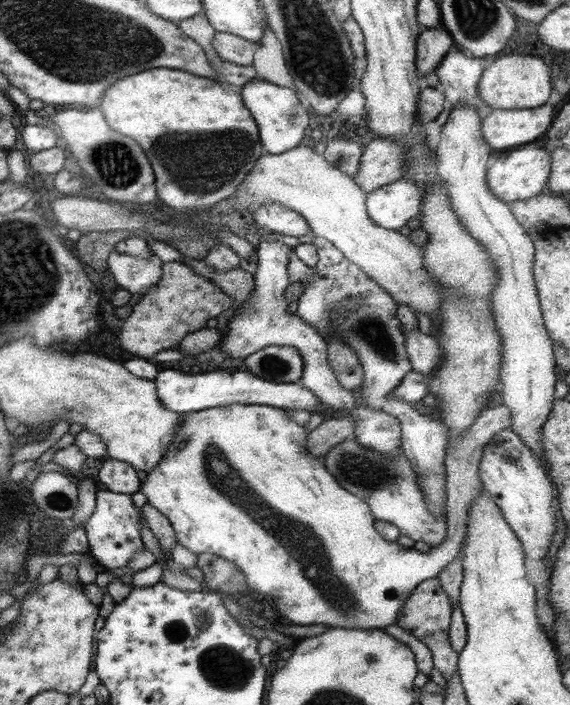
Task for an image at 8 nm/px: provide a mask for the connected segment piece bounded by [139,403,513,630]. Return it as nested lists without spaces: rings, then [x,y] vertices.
[[[232,403],[199,411],[183,413],[181,419],[177,422],[176,432],[168,447],[166,454],[156,463],[152,471],[147,472],[146,480],[141,483],[140,491],[148,499],[147,504],[156,508],[160,514],[168,518],[170,525],[175,530],[177,543],[187,548],[190,552],[202,554],[208,552],[231,563],[236,564],[239,570],[247,576],[247,583],[252,591],[266,593],[268,596],[274,596],[277,604],[277,616],[290,626],[310,626],[327,625],[330,628],[342,629],[383,629],[398,620],[398,612],[404,608],[404,602],[408,600],[409,594],[412,594],[414,588],[425,580],[436,578],[446,566],[458,557],[464,544],[464,536],[467,535],[467,525],[469,522],[468,510],[474,500],[478,500],[478,494],[483,492],[483,485],[479,477],[480,461],[486,445],[499,432],[511,428],[511,410],[504,404],[494,408],[484,409],[480,416],[463,432],[463,436],[450,441],[446,448],[446,515],[448,520],[446,540],[439,546],[432,547],[428,552],[419,552],[414,548],[400,546],[397,542],[389,542],[378,535],[374,527],[375,519],[368,504],[365,504],[360,498],[346,492],[340,484],[330,476],[326,470],[324,462],[307,451],[307,440],[309,434],[303,426],[291,419],[291,416],[285,409],[276,408],[265,404],[242,404]]]

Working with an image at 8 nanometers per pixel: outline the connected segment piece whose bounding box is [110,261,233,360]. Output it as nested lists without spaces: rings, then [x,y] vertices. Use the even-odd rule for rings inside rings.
[[[178,261],[163,263],[162,279],[133,306],[130,316],[121,320],[120,329],[112,330],[120,348],[137,357],[152,360],[160,350],[176,349],[190,333],[206,329],[224,310],[233,308],[233,298],[205,277],[194,273],[189,266]]]

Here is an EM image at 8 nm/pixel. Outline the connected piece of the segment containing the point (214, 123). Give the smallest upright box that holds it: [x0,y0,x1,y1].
[98,68,264,212]

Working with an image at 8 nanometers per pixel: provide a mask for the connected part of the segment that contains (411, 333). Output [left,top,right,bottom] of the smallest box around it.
[404,329,441,375]

